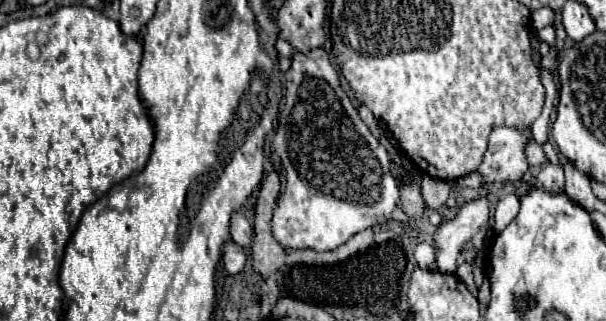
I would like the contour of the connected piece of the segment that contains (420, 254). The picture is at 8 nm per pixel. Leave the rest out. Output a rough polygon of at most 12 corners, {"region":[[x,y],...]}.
{"region":[[419,243],[415,259],[421,269],[435,261],[433,245]]}

